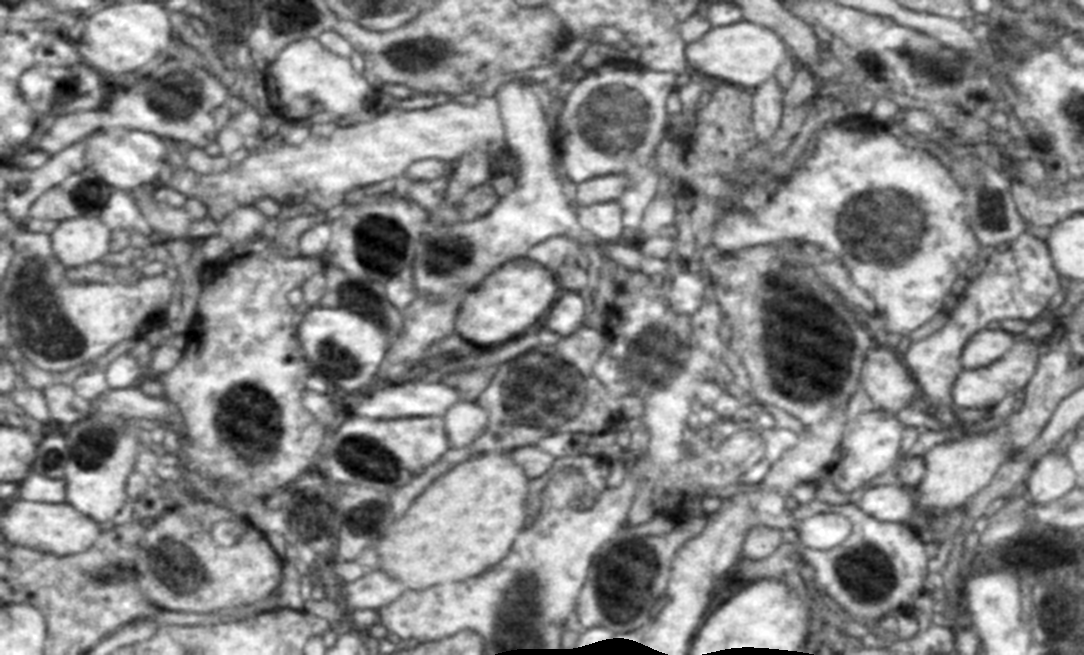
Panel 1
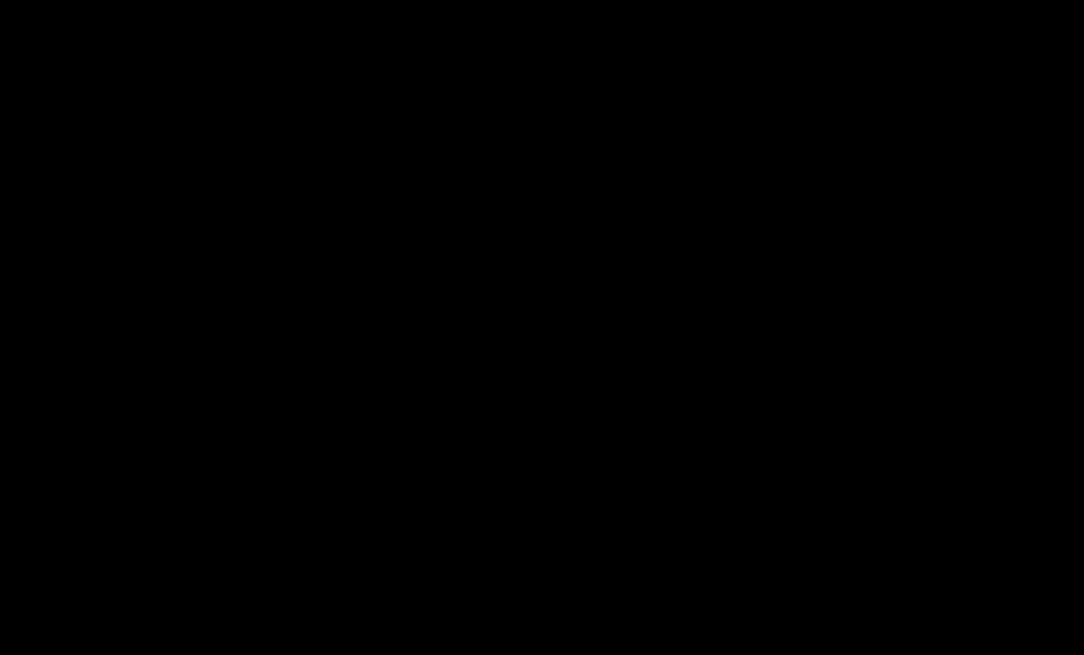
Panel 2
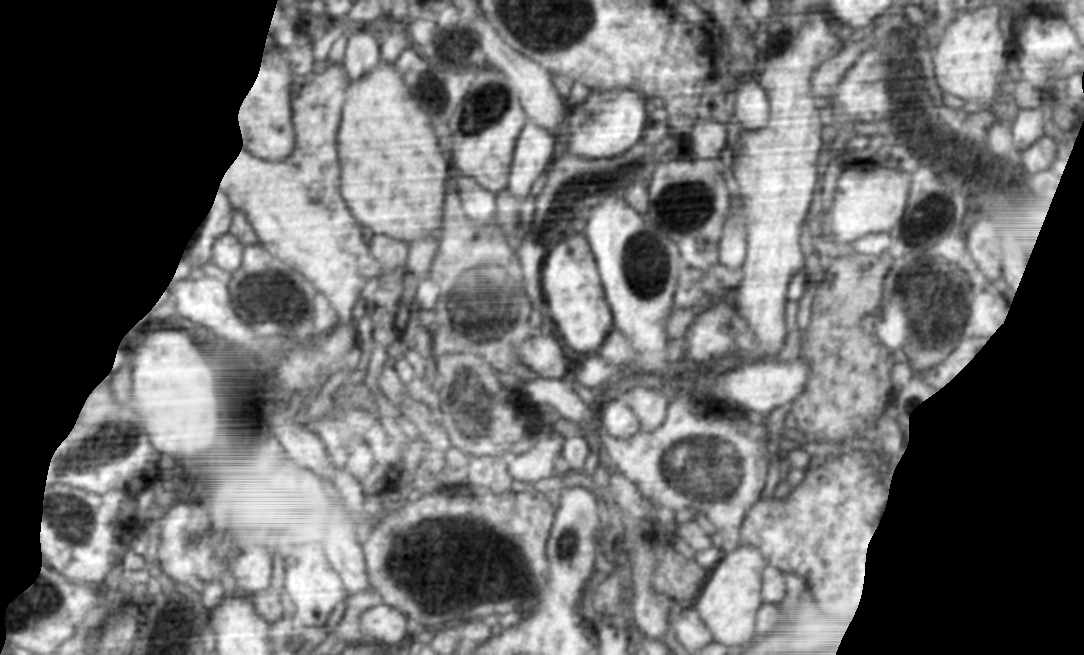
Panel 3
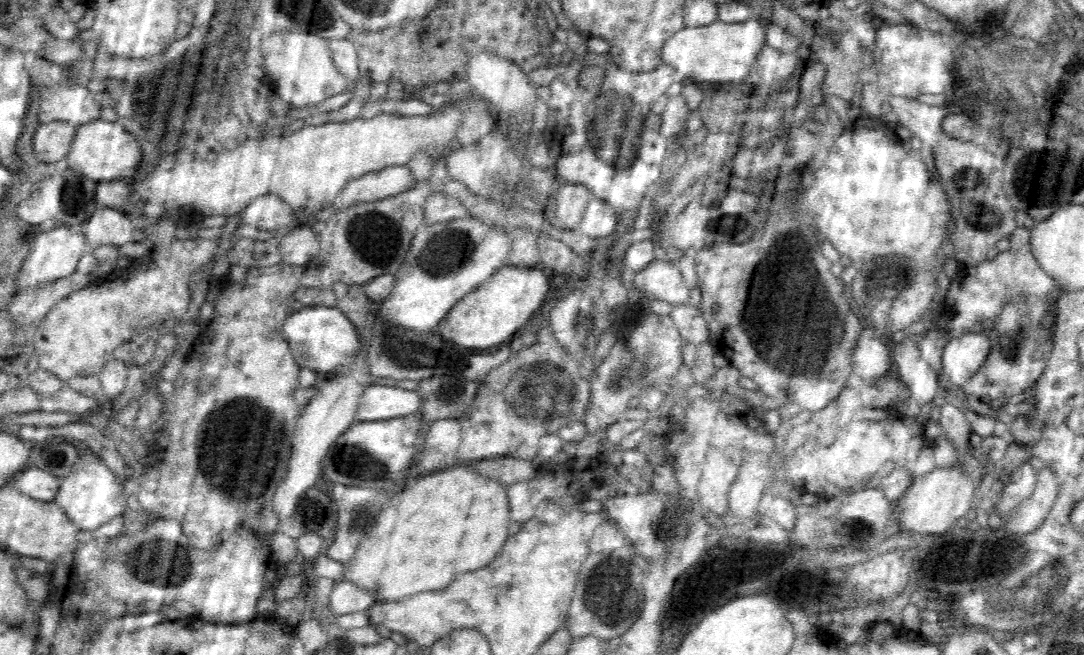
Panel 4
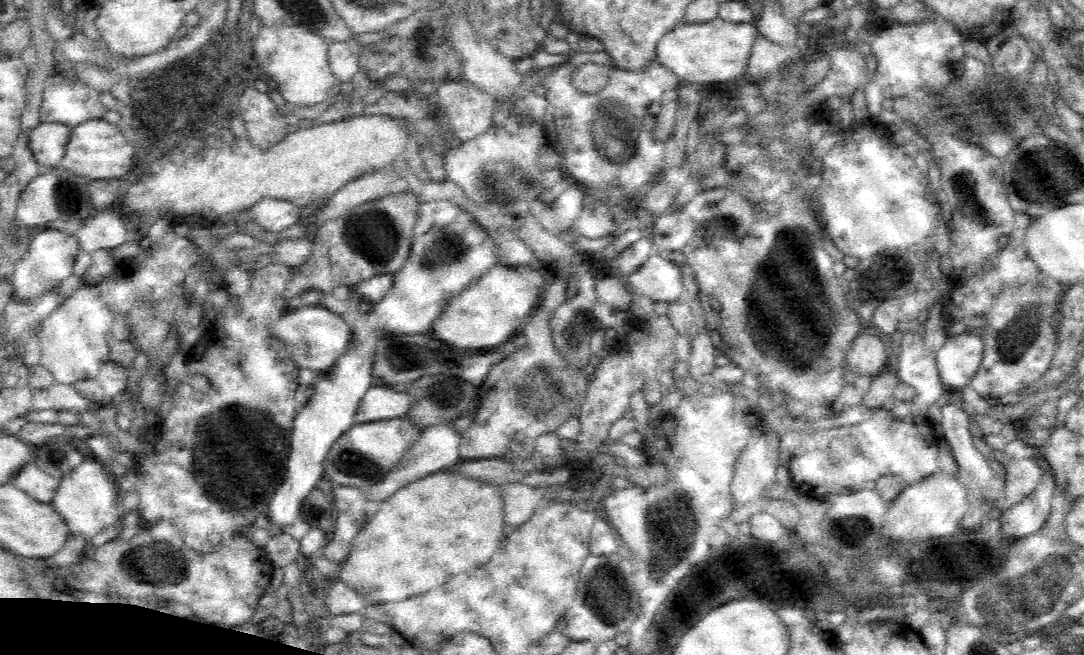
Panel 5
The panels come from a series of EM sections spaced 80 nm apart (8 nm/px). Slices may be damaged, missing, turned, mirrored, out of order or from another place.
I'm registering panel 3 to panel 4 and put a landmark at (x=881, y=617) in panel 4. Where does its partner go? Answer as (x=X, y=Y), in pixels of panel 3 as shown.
(x=149, y=537)

